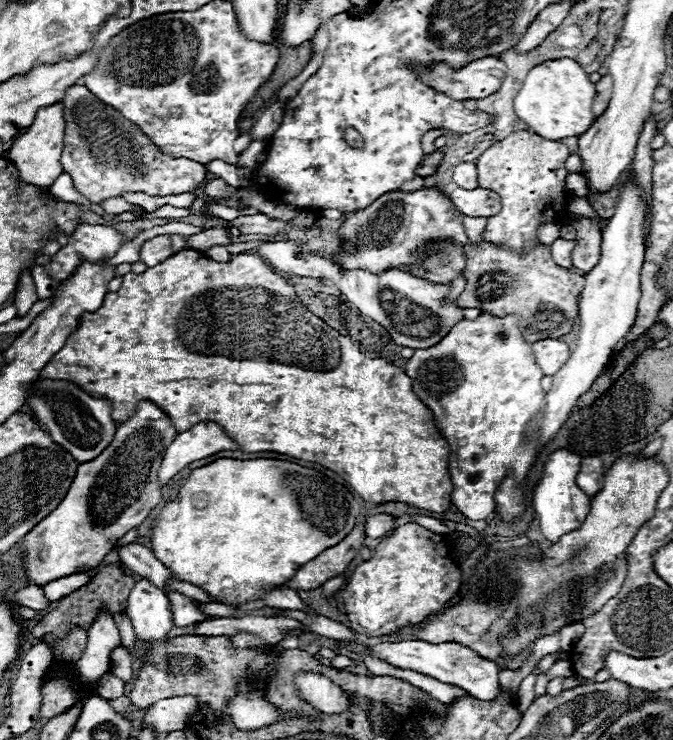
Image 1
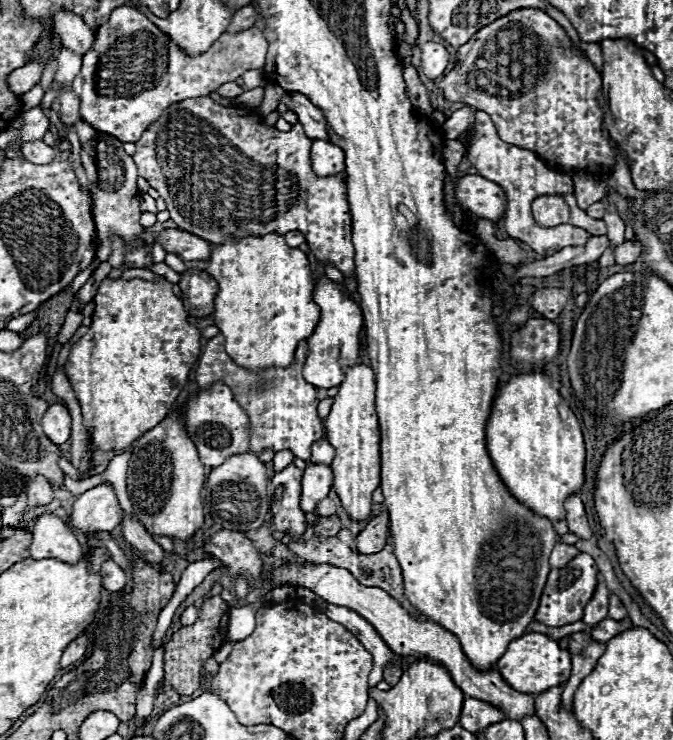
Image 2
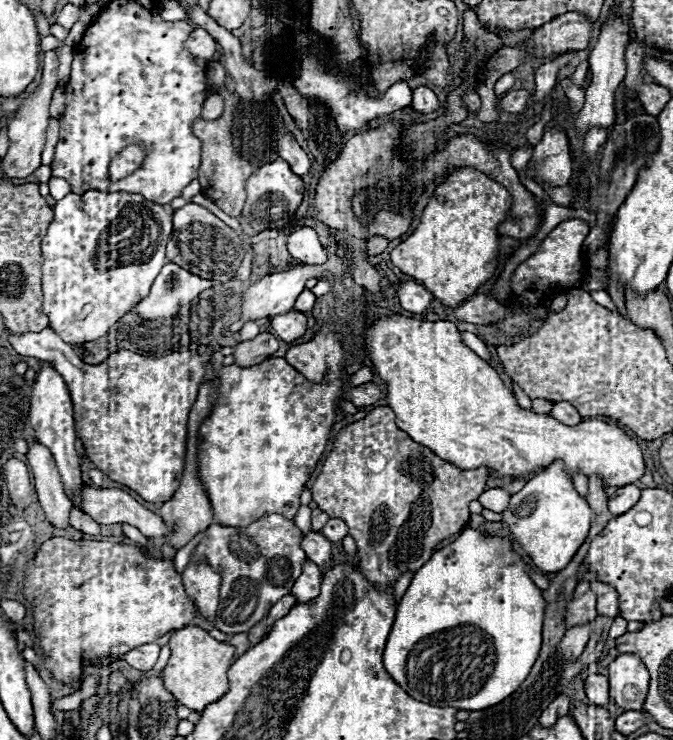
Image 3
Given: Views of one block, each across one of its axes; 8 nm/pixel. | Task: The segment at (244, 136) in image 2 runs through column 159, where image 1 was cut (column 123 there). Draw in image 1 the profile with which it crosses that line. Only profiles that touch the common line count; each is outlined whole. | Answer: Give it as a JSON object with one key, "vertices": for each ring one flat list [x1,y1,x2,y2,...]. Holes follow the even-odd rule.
{"vertices":[[68,86,60,102,66,122,60,162,64,172,72,176,78,192,92,204,124,192,176,196,196,190,208,178,202,164,188,158,170,158,162,154,152,140,138,130,138,126,122,118,112,106,100,102,90,90,86,90,86,86]]}

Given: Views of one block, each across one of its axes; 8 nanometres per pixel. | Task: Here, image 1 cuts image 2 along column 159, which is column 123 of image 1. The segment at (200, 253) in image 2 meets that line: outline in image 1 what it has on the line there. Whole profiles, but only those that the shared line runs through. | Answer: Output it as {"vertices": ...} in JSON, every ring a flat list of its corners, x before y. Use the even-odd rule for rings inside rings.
{"vertices":[[82,222,76,230,68,236,66,246,62,246,52,260,44,266,52,280,64,280,72,274,72,270,82,260,98,260,102,256,114,256,116,250,128,242,120,232,102,226,102,224,88,224]]}

